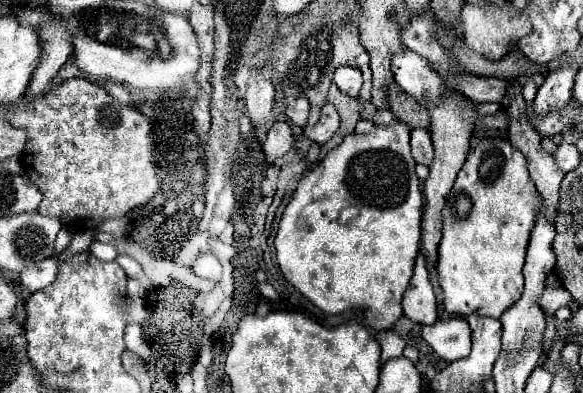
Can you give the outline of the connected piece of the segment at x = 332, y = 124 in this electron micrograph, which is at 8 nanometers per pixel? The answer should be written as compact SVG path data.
M326 102L326 104L322 106L320 120L318 120L314 126L306 126L306 128L304 128L304 134L306 134L310 140L314 140L314 142L324 144L324 142L328 142L328 140L332 138L332 134L338 130L338 124L340 124L340 116L338 116L334 104Z

